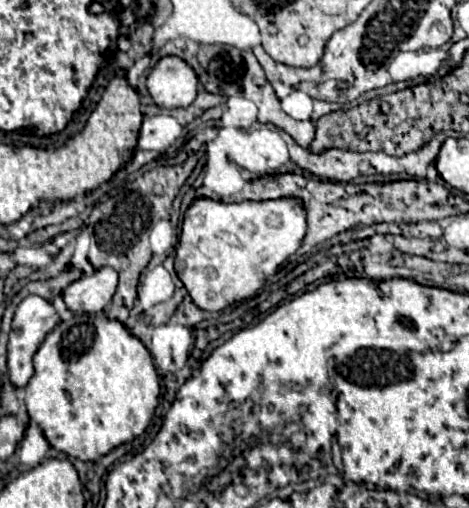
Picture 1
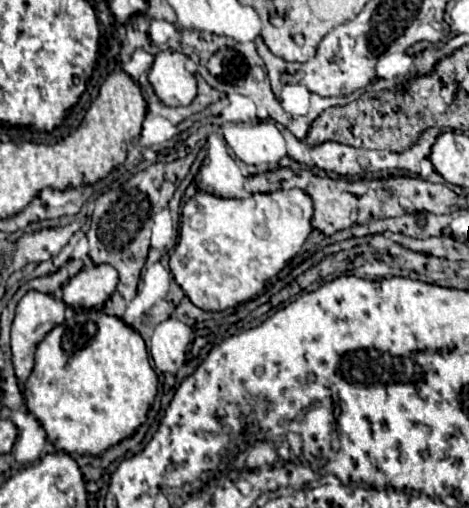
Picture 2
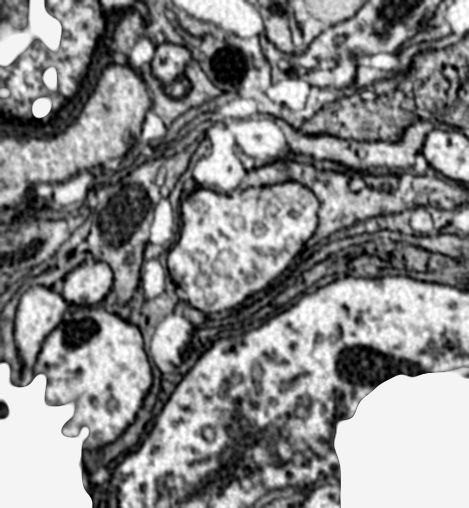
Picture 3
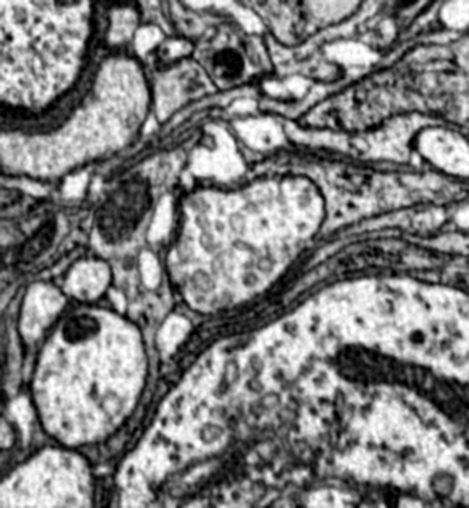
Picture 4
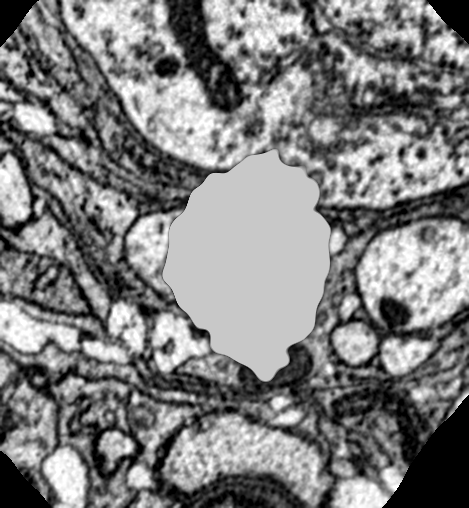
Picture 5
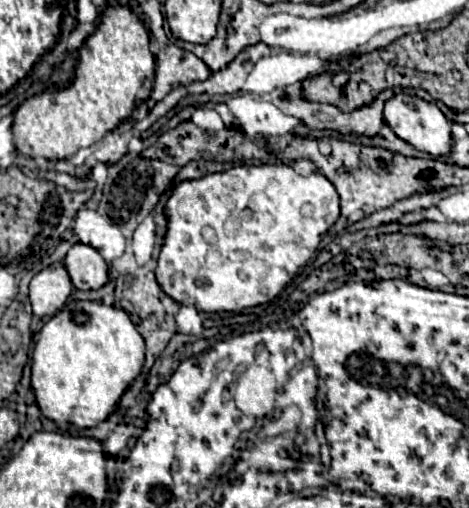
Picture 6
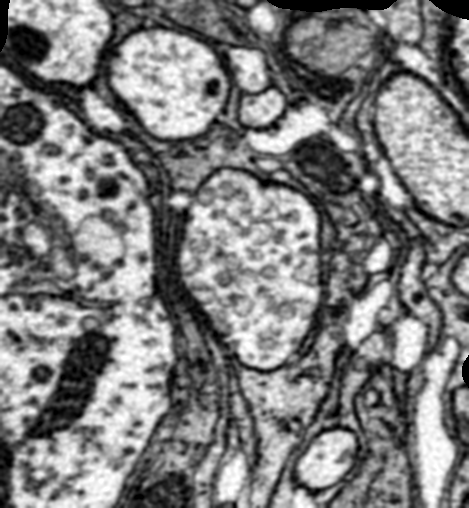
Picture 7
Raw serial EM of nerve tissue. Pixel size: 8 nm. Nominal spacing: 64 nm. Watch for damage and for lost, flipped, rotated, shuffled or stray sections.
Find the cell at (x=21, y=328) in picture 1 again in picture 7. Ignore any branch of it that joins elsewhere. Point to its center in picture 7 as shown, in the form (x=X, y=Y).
(x=248, y=67)

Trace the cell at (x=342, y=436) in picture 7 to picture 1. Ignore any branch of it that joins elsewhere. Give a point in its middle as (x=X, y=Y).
(x=459, y=161)

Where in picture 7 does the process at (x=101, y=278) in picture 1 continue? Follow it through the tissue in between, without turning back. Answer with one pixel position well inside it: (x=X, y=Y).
(x=259, y=111)

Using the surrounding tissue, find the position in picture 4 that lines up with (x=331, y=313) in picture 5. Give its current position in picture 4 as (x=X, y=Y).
(x=124, y=279)

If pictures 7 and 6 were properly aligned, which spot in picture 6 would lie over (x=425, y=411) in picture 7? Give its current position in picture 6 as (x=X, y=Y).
(x=341, y=31)

